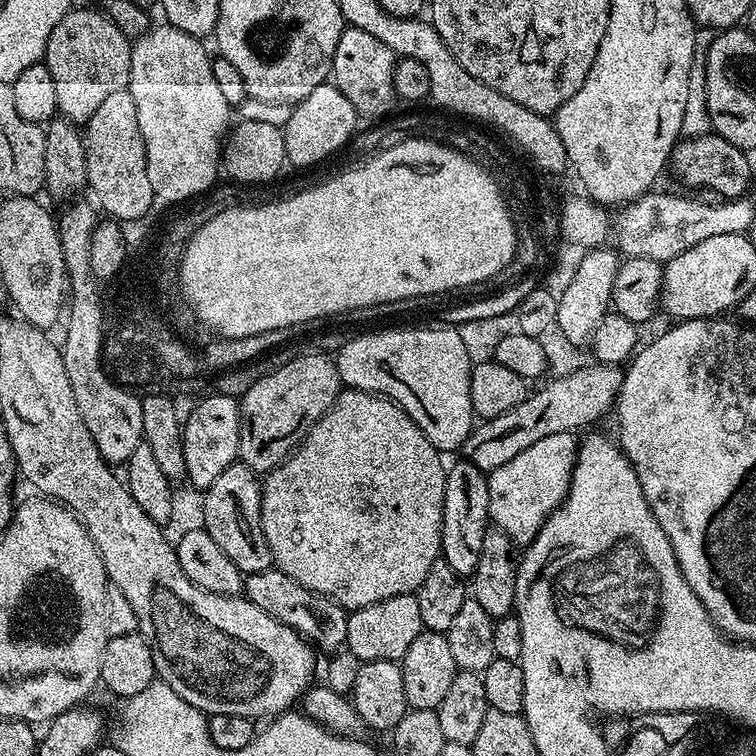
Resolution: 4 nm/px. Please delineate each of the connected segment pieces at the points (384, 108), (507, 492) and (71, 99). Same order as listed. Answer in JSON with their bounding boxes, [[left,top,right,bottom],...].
[[330,26,398,118],[487,433,578,545],[42,6,133,126]]

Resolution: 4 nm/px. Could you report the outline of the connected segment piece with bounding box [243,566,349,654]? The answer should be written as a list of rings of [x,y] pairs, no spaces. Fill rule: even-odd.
[[[275,566],[261,572],[247,573],[243,595],[247,596],[250,602],[254,602],[254,606],[262,606],[266,614],[278,618],[278,622],[293,628],[299,636],[314,642],[321,653],[324,651],[324,654],[331,654],[344,644],[349,617],[346,609],[322,594],[306,590],[306,586],[294,582],[294,578],[290,578]]]

